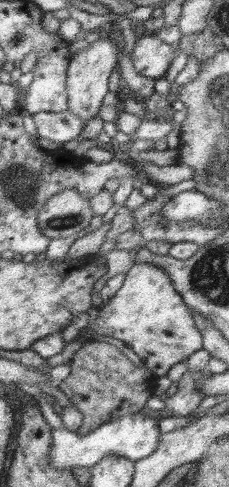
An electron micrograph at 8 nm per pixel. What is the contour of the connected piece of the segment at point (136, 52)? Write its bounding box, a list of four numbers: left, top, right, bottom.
[130,33,176,79]

